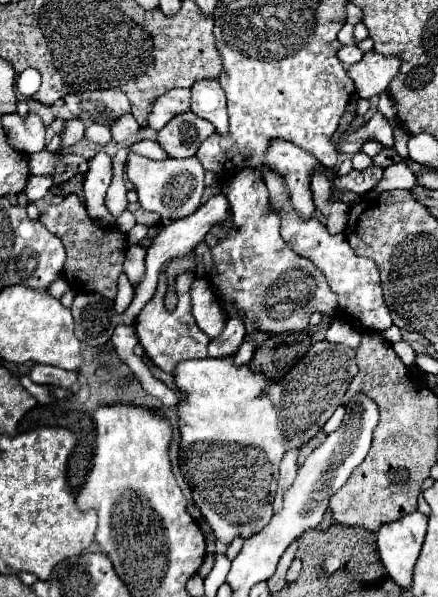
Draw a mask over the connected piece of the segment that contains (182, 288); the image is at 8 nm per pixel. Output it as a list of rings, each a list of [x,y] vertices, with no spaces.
[[[182,272],[174,278],[174,288],[178,294],[178,304],[176,308],[170,312],[164,306],[164,296],[168,292],[168,278],[164,274],[160,274],[158,278],[158,288],[156,294],[152,296],[152,300],[142,308],[142,312],[136,318],[134,330],[136,336],[140,340],[140,344],[144,346],[148,358],[162,368],[168,374],[174,374],[176,364],[184,362],[184,360],[194,360],[194,358],[206,358],[206,346],[210,342],[210,338],[198,328],[194,316],[192,316],[192,300],[190,300],[190,290],[194,284],[194,274],[192,272]]]

